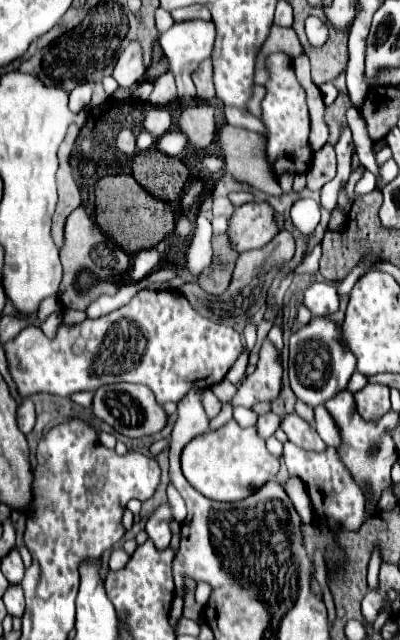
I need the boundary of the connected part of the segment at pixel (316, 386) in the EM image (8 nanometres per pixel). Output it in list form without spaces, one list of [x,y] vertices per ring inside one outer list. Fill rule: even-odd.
[[[323,316],[313,318],[307,326],[297,330],[289,340],[289,382],[299,400],[309,400],[311,406],[321,404],[341,392],[355,372],[355,356],[341,344],[339,328]]]

